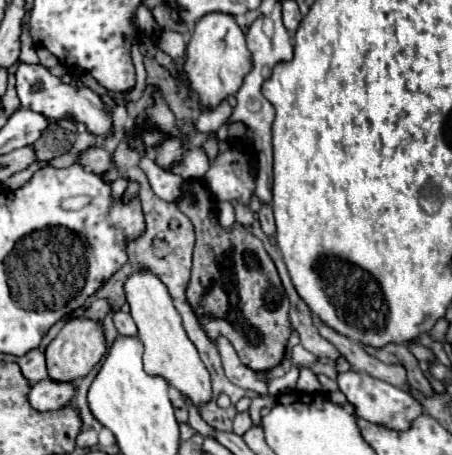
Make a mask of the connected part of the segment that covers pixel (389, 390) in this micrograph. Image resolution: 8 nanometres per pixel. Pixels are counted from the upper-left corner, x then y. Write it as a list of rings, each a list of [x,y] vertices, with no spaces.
[[[349,370],[345,374],[339,374],[339,390],[353,404],[355,414],[359,418],[365,418],[365,420],[369,420],[373,424],[381,424],[381,426],[385,424],[387,428],[393,428],[393,430],[407,430],[411,426],[411,422],[423,412],[421,404],[411,394],[407,394],[405,390],[401,390],[389,382],[373,378],[365,372]]]

